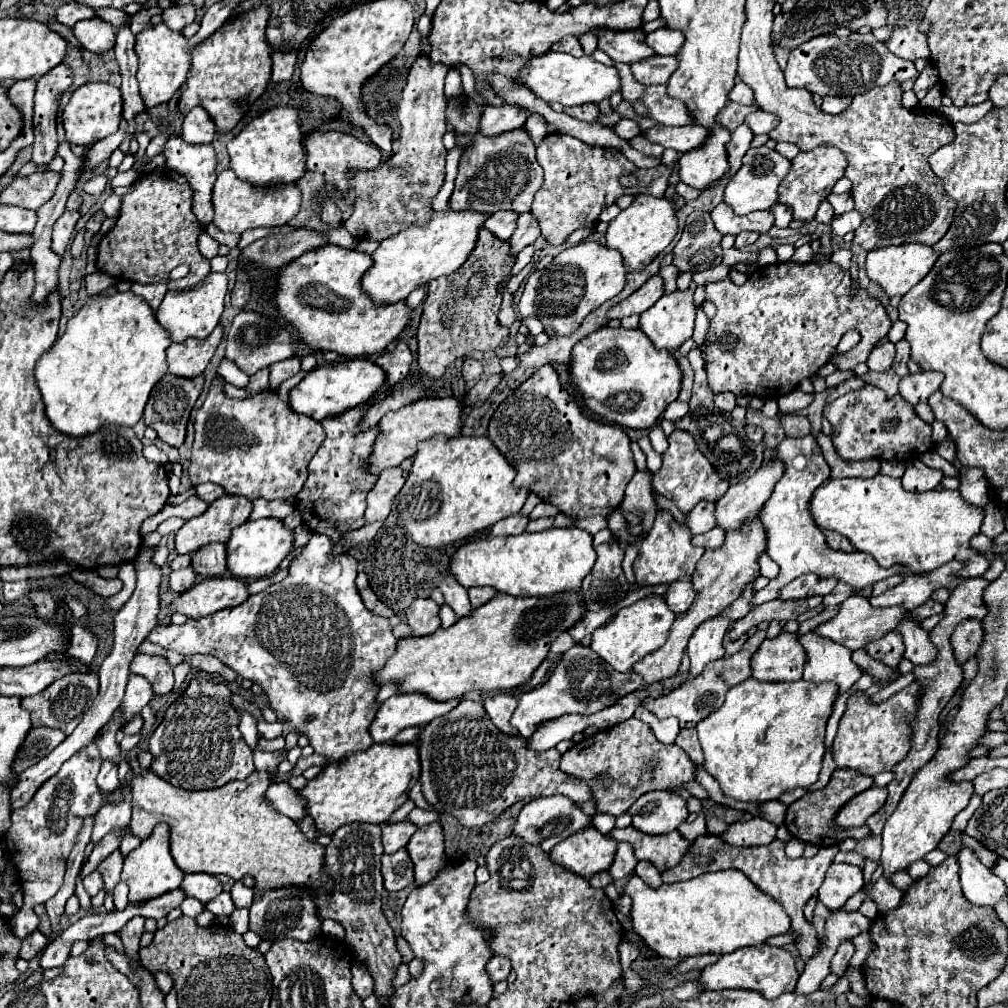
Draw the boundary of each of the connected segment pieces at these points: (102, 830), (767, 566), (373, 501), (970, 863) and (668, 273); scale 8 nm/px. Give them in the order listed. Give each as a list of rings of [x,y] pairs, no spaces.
[[[126,795],[126,799],[120,805],[104,805],[100,807],[100,811],[94,817],[94,829],[92,829],[92,843],[100,843],[104,839],[104,835],[112,833],[112,831],[128,831],[130,825],[130,797]]]
[[[766,553],[760,555],[758,565],[760,565],[760,575],[764,575],[764,577],[768,577],[768,579],[772,579],[772,577],[778,575],[778,565],[776,565]]]
[[[394,467],[390,471],[382,471],[374,487],[368,491],[368,507],[364,511],[364,523],[370,525],[374,521],[382,521],[390,515],[394,507],[394,499],[406,481],[408,471]]]
[[[962,847],[958,853],[958,863],[962,891],[972,905],[996,907],[1002,899],[1006,899],[1006,883],[996,877],[992,869],[982,865],[968,847]]]
[[[668,265],[668,267],[660,269],[660,277],[664,279],[664,287],[666,287],[664,293],[674,293],[676,291],[676,279],[678,279],[678,275],[680,275],[680,271],[674,265]]]

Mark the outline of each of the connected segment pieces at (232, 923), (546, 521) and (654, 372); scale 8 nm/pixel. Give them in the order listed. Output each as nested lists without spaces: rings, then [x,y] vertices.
[[[237,908],[229,916],[229,927],[237,933],[243,935],[249,930],[249,910]]]
[[[540,517],[540,519],[530,521],[530,523],[526,525],[526,533],[534,533],[534,531],[550,529],[550,527],[552,527],[552,523],[554,523],[554,519],[552,519],[552,517]]]
[[[602,327],[590,333],[588,337],[584,337],[582,341],[574,345],[568,371],[570,371],[570,379],[574,387],[584,399],[584,405],[594,415],[602,417],[604,423],[614,423],[614,425],[630,427],[630,429],[652,427],[656,419],[664,413],[664,409],[672,401],[676,401],[678,391],[680,391],[680,369],[678,369],[676,359],[672,355],[662,355],[662,351],[658,351],[654,343],[650,343],[650,339],[646,339],[646,335],[642,335],[642,331],[638,329]]]

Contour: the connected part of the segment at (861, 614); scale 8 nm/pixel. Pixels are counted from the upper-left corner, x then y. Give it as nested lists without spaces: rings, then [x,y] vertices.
[[[852,595],[844,603],[838,605],[836,617],[826,621],[826,623],[820,623],[814,629],[814,633],[820,635],[820,637],[834,639],[834,641],[838,641],[838,643],[842,643],[842,645],[846,645],[846,647],[850,647],[854,651],[854,649],[862,649],[870,639],[876,639],[886,631],[894,631],[894,627],[898,625],[898,621],[906,613],[908,611],[904,607],[870,607],[870,601],[866,597]]]

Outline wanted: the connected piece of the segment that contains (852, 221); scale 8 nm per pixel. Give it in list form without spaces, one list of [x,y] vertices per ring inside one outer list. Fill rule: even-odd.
[[[848,211],[840,217],[834,217],[830,221],[830,227],[832,227],[832,233],[834,235],[846,235],[848,231],[856,231],[856,227],[862,223],[862,217],[858,215],[858,211]]]

